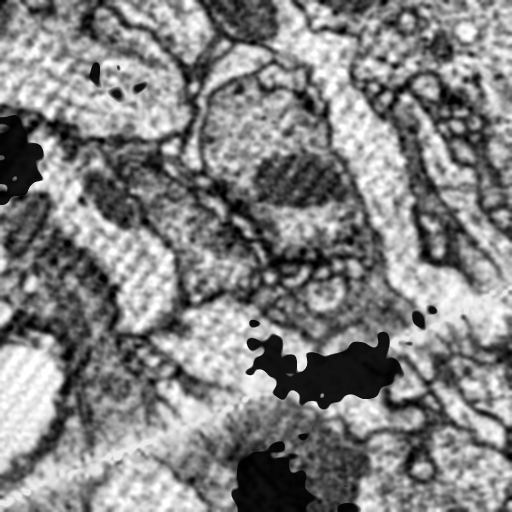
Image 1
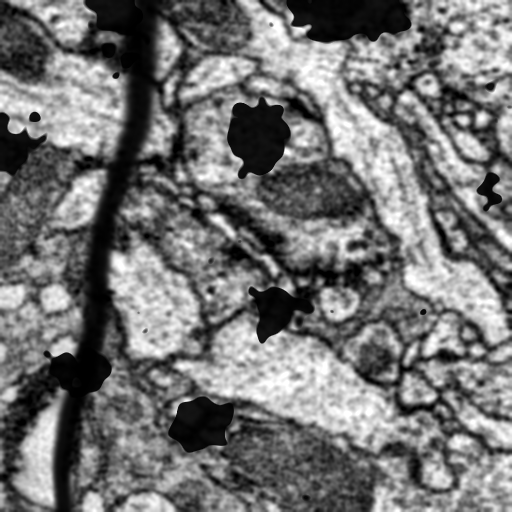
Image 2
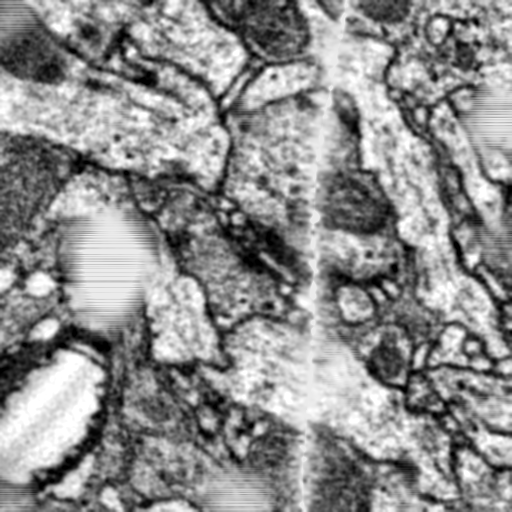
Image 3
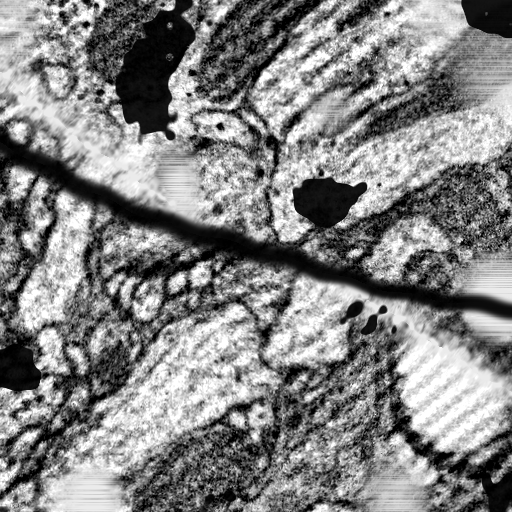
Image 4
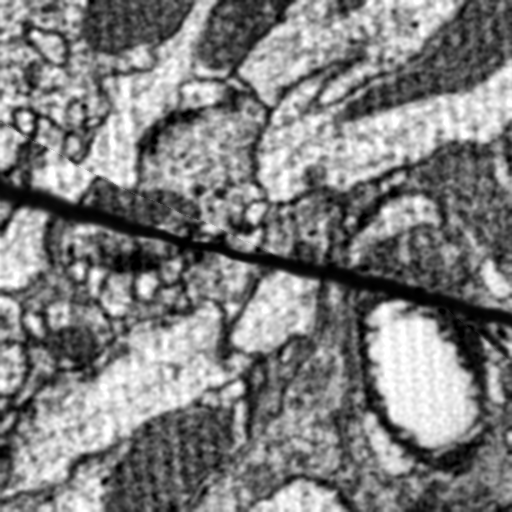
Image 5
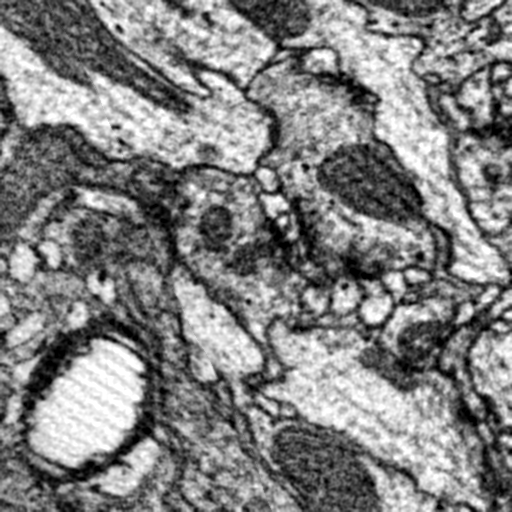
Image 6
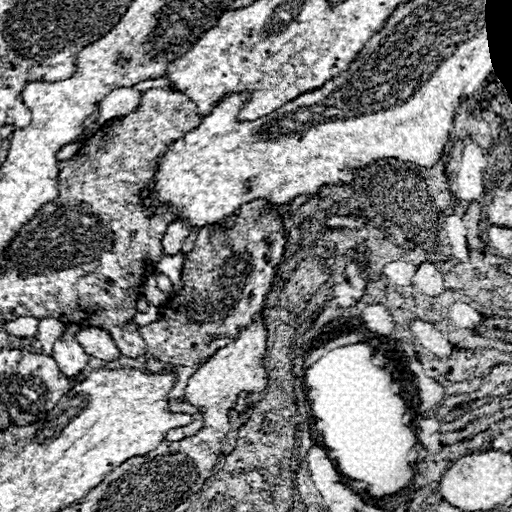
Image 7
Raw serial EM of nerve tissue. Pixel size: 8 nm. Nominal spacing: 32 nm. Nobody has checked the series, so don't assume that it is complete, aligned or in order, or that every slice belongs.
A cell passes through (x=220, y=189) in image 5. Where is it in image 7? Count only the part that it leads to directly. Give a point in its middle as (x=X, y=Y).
(x=70, y=267)

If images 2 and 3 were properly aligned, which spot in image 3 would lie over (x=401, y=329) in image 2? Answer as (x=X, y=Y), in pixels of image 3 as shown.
(x=409, y=337)

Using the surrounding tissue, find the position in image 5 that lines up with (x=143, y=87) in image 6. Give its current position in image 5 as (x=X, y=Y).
(x=372, y=107)

